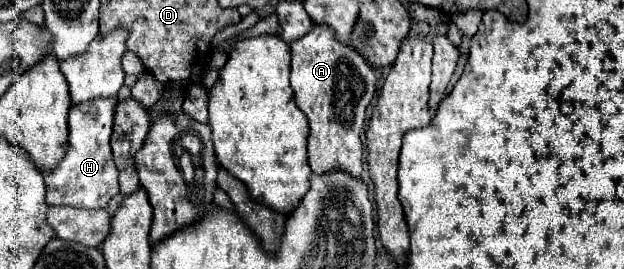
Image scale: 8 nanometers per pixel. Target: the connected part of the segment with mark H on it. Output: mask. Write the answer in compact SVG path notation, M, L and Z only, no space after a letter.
M96 99L96 103L84 103L84 107L72 107L68 115L68 149L60 163L46 171L46 203L48 205L68 205L78 209L106 209L108 201L118 193L118 171L112 161L110 151L110 133L112 133L112 115L116 99Z

